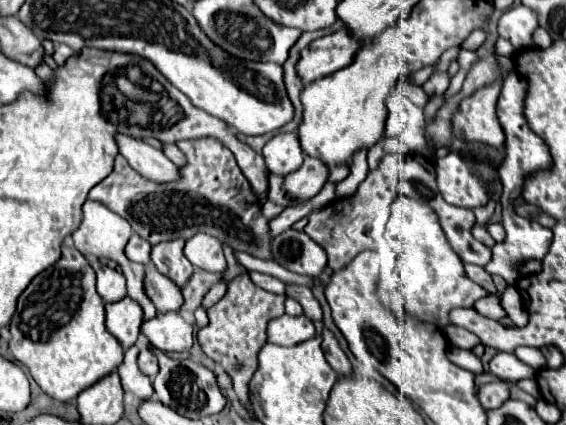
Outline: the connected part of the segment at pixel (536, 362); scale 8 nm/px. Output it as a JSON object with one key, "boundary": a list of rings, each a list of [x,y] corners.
{"boundary":[[[520,346],[520,348],[514,350],[514,354],[516,354],[518,360],[522,360],[524,364],[528,364],[528,366],[534,368],[534,370],[542,370],[542,368],[546,366],[546,360],[544,360],[544,356],[542,356],[542,352],[540,352],[538,348]]]}

